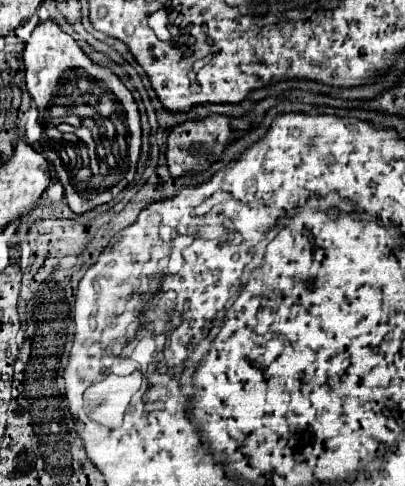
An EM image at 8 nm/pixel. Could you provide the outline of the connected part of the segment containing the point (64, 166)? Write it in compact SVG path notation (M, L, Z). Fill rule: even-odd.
M46 20L34 28L24 48L24 66L28 92L40 114L44 140L42 154L56 168L70 210L74 214L84 214L100 204L112 202L126 186L130 186L136 180L136 166L142 150L140 112L132 94L120 82L120 78L114 76L106 66L94 64L72 40L72 36L64 34L52 20ZM88 118L98 120L98 126L80 126Z

